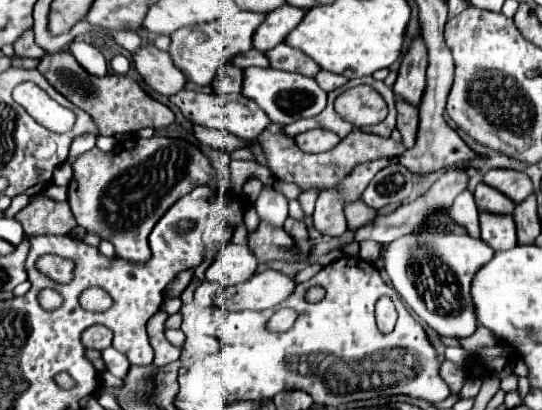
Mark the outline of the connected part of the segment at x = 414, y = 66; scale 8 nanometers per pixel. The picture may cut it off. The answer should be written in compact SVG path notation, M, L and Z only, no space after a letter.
M416 36L404 54L398 70L398 80L392 90L410 104L418 104L422 98L422 90L426 86L426 66L428 52L422 36Z

